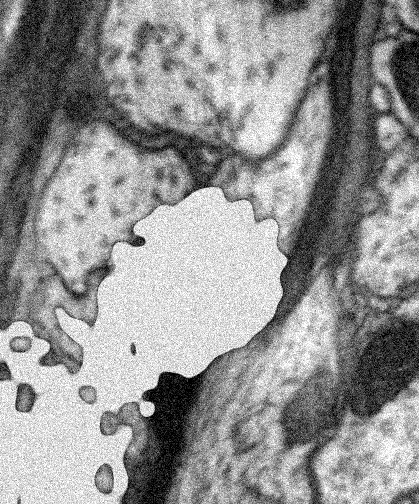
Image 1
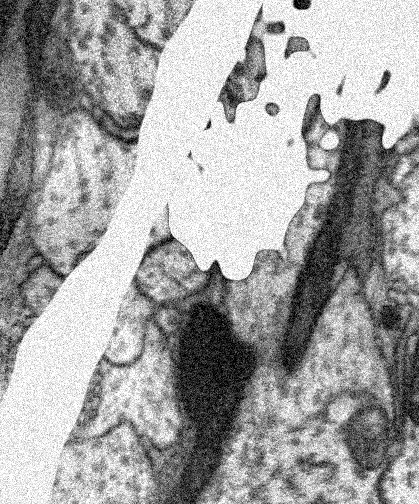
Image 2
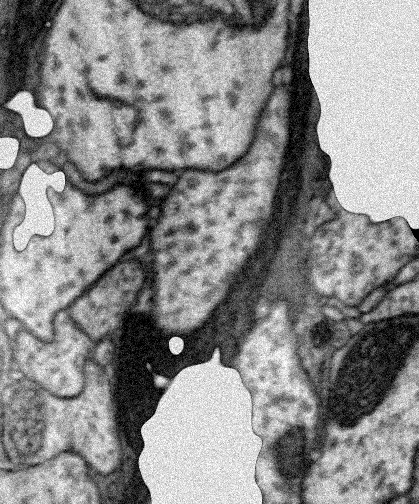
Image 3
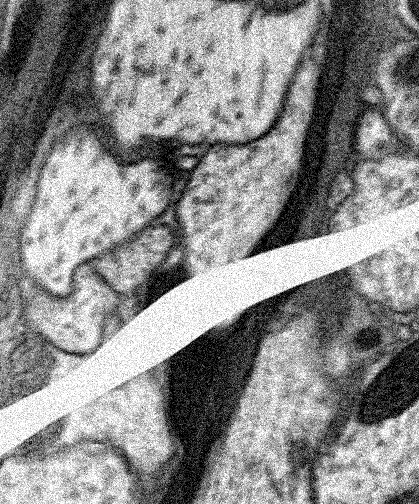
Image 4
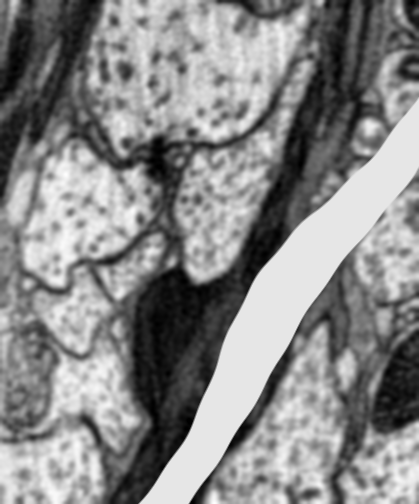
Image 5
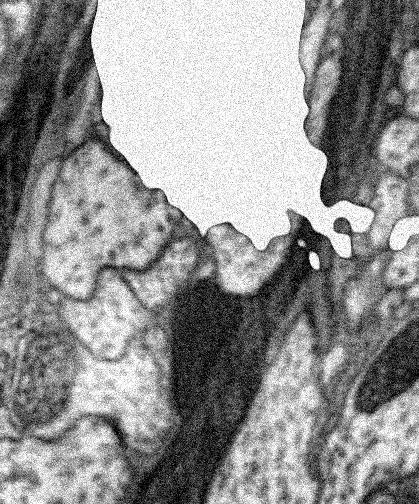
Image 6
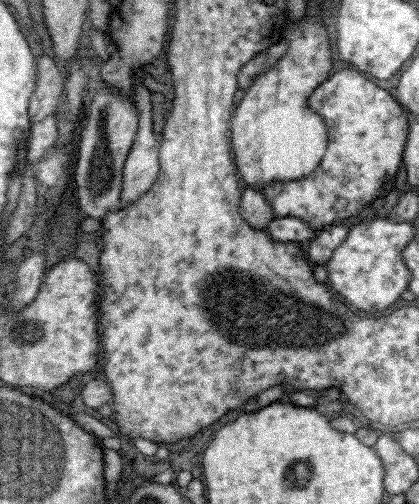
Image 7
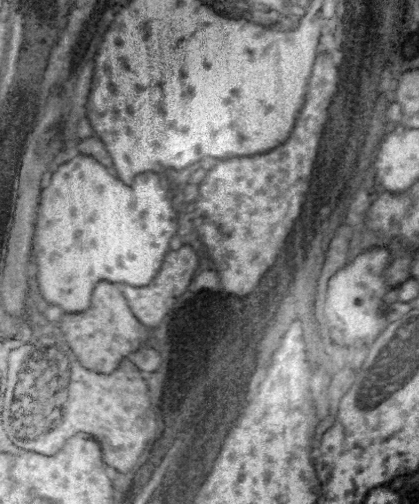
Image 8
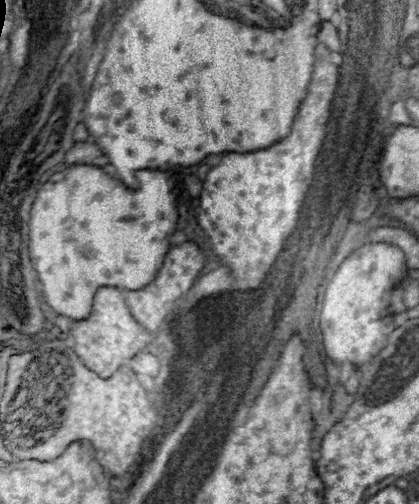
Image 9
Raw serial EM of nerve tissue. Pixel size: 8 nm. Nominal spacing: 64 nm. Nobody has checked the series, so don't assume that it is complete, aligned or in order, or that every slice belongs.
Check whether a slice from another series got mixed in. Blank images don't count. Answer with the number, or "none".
7

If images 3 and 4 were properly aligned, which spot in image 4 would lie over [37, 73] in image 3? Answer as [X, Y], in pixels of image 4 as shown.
[95, 40]

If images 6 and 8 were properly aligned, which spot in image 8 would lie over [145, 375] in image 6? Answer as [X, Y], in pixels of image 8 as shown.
[131, 389]

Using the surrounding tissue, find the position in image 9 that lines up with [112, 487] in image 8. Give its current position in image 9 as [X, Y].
[109, 486]

